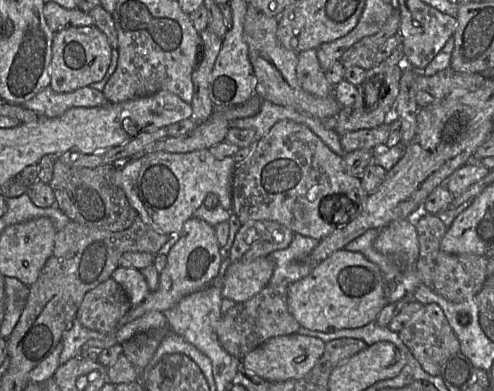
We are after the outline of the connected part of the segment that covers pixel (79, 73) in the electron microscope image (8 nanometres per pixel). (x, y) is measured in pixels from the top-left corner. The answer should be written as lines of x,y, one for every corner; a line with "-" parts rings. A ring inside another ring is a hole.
96,26
67,27
55,33
50,63
50,87
57,93
71,93
101,81
112,58
112,47
107,36

